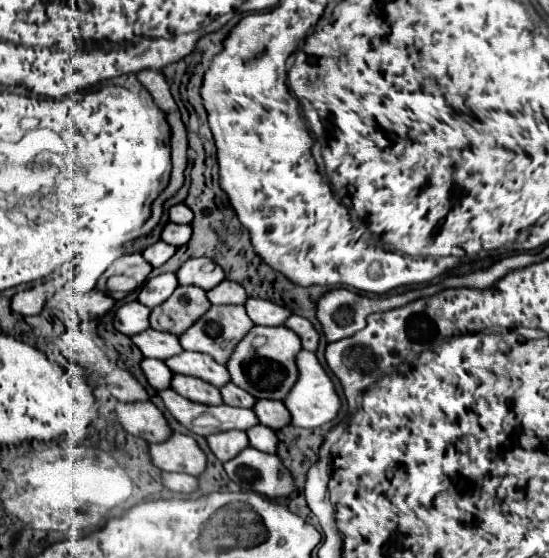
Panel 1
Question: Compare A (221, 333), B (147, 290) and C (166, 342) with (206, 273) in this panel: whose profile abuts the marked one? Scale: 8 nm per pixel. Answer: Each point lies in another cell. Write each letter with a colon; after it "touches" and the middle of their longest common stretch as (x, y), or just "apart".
A: apart
B: touches (176, 279)
C: apart

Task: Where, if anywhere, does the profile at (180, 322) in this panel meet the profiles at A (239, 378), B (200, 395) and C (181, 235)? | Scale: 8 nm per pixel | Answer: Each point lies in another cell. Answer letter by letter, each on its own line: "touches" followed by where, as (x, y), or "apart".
A: apart
B: apart
C: apart

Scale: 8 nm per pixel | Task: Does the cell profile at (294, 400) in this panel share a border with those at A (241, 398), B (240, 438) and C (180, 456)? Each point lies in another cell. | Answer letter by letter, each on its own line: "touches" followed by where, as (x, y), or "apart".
A: apart
B: apart
C: apart

